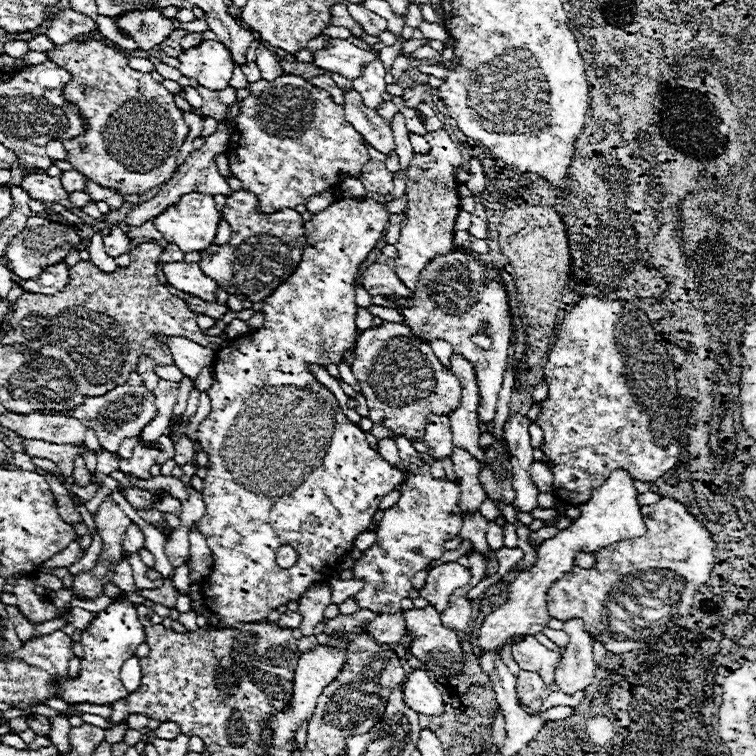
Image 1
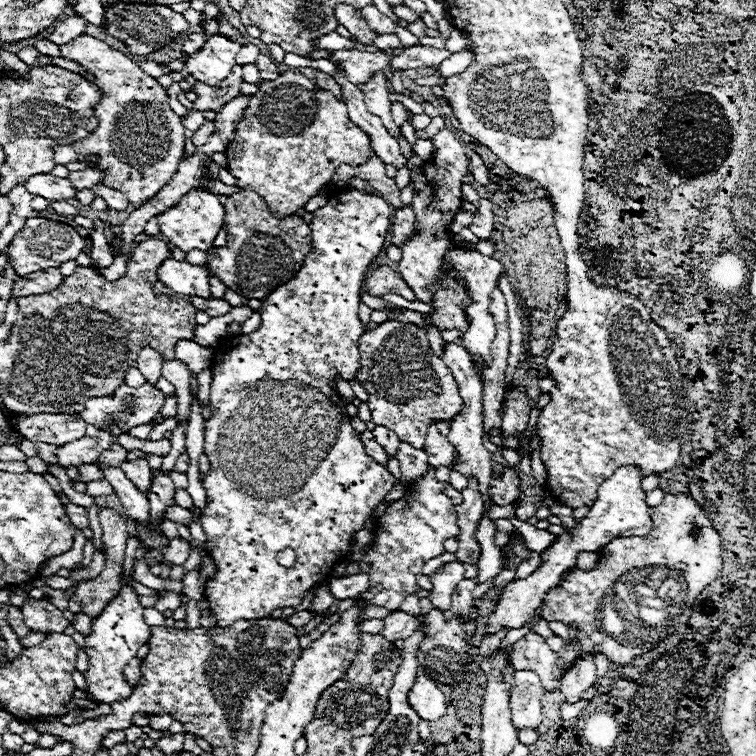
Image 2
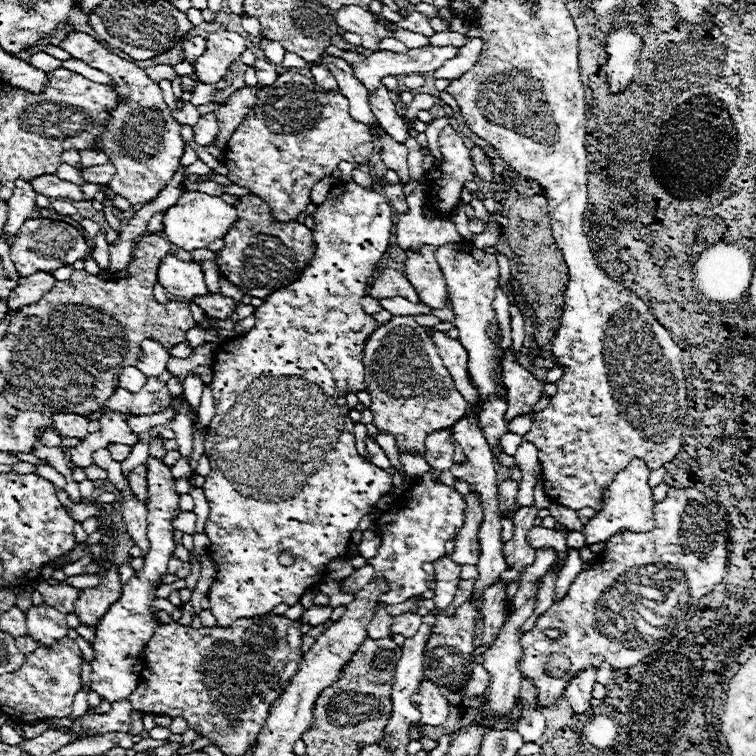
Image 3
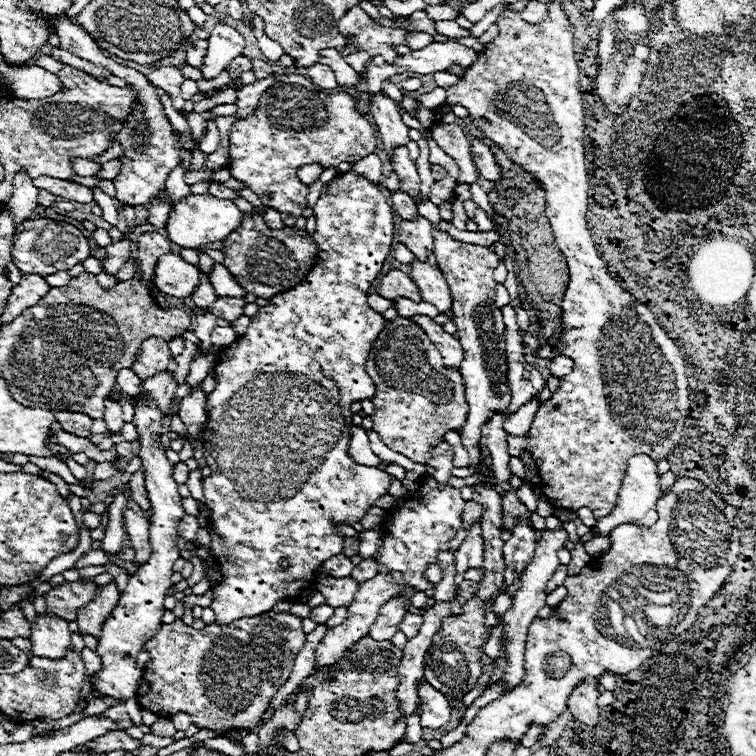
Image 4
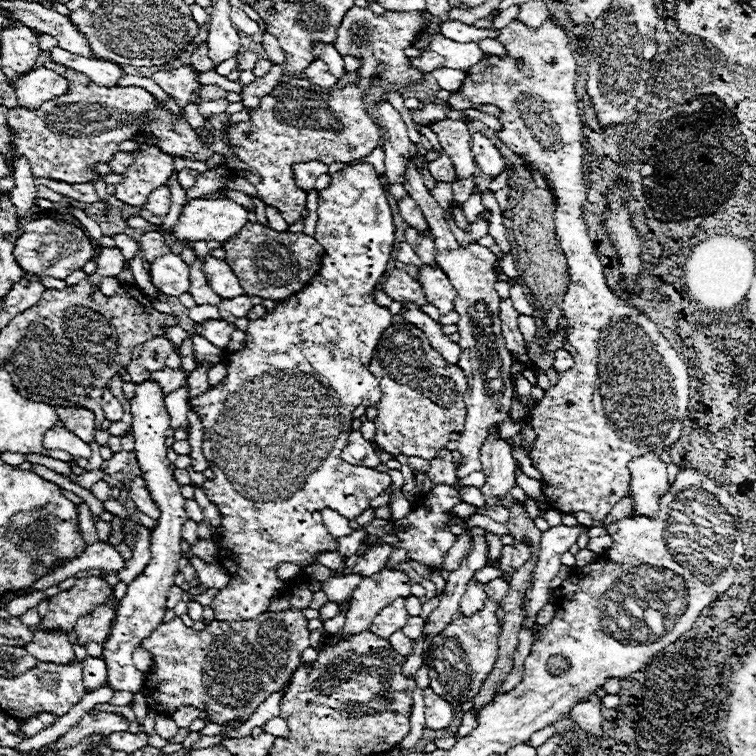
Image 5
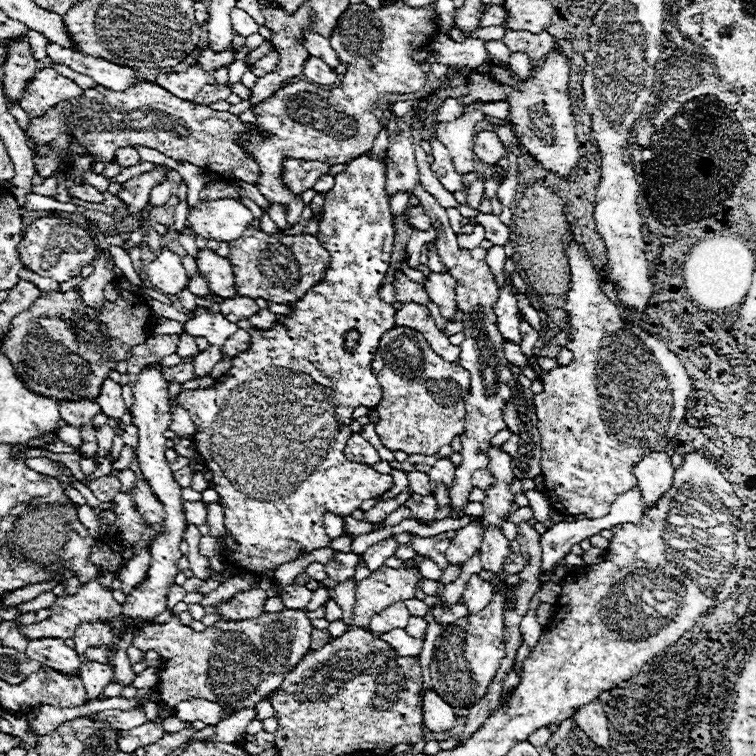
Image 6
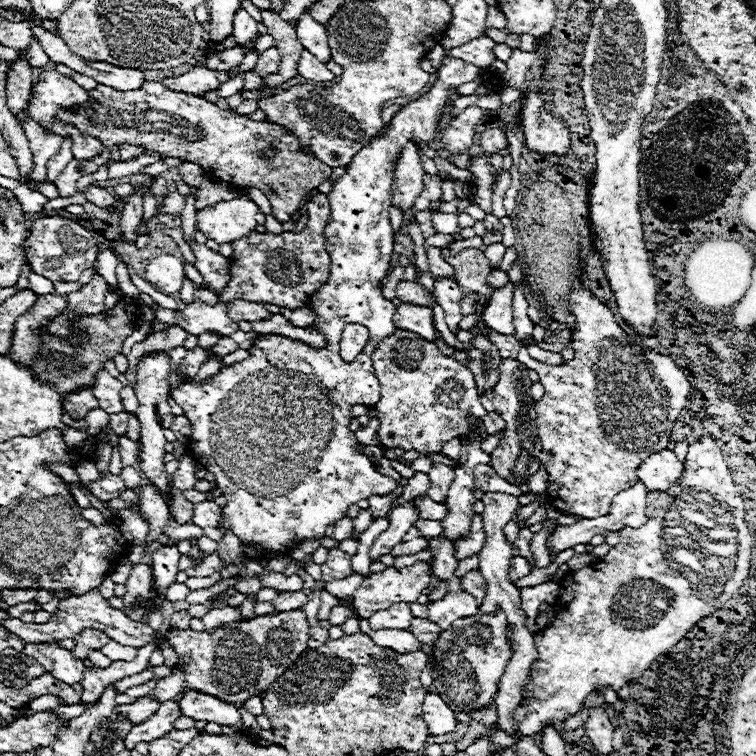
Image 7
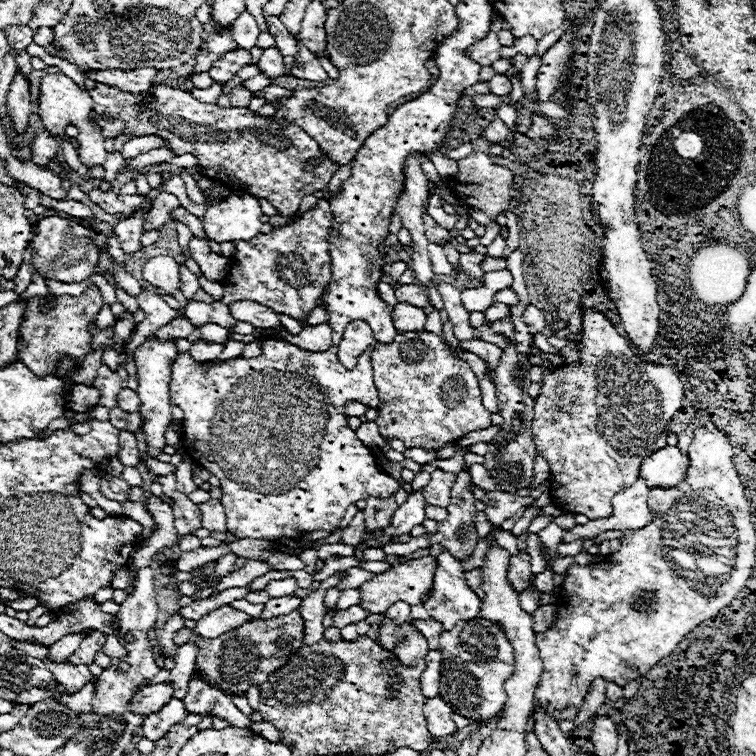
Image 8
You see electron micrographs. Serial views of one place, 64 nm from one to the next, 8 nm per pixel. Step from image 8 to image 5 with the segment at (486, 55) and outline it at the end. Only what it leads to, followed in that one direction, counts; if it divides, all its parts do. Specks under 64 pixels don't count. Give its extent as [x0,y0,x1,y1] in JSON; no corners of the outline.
[408,34,484,74]

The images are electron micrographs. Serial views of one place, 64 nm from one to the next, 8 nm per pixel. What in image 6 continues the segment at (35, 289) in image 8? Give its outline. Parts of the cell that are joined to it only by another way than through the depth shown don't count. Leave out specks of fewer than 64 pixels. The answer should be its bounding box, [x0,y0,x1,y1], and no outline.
[24,270,60,292]

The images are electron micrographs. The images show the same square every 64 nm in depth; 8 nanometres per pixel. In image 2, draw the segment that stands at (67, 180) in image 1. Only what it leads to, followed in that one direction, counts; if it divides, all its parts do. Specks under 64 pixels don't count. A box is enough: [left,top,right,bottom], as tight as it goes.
[68,168,102,190]

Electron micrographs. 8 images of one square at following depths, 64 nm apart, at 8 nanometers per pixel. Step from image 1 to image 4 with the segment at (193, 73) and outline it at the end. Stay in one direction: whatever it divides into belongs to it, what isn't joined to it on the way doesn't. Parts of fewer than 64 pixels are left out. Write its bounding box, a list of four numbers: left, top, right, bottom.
[200,24,244,80]

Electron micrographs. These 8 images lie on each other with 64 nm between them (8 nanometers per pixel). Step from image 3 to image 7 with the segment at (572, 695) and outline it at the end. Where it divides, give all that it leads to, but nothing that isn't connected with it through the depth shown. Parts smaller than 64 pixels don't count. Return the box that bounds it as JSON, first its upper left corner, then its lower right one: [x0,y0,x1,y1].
[584,706,614,754]

